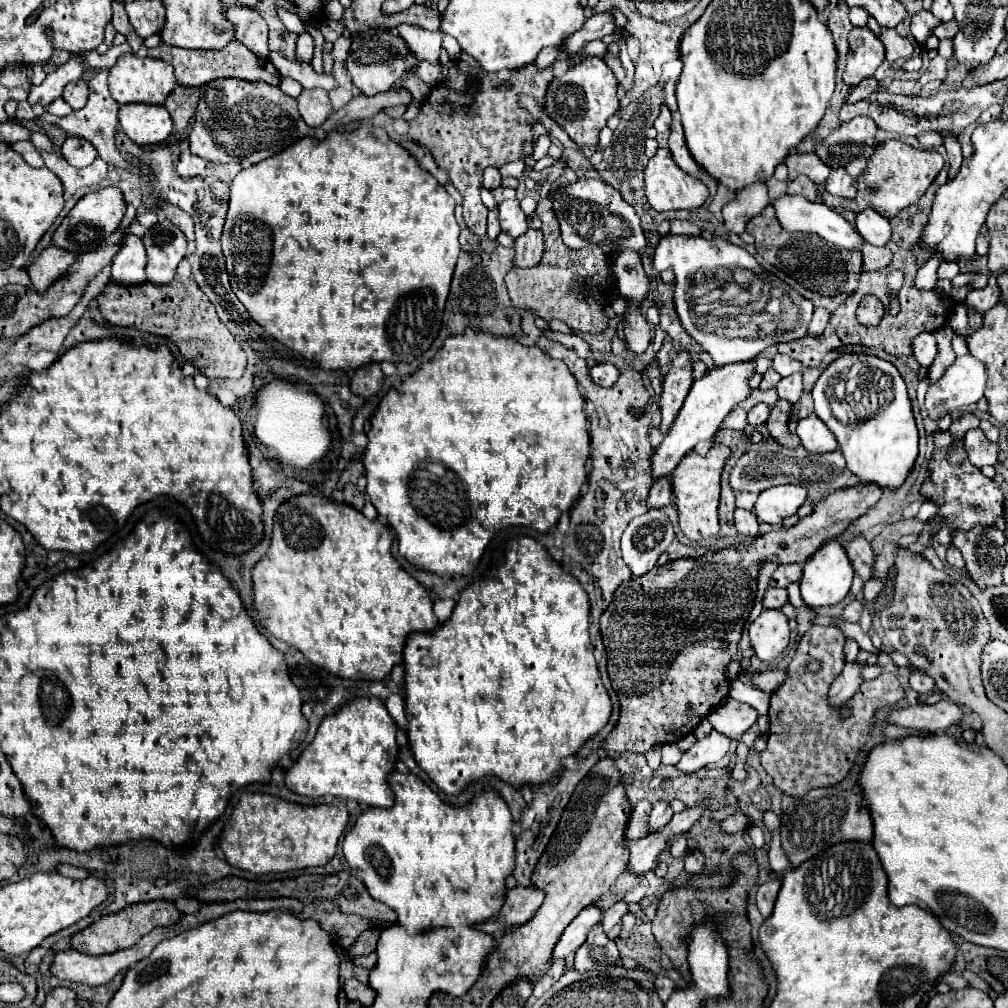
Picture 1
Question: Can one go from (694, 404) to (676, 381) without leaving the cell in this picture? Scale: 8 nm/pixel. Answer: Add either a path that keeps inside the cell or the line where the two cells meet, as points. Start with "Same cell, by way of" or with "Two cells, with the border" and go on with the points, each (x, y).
Two cells, with the border (665, 435), (673, 421), (677, 418), (691, 390), (695, 377)

